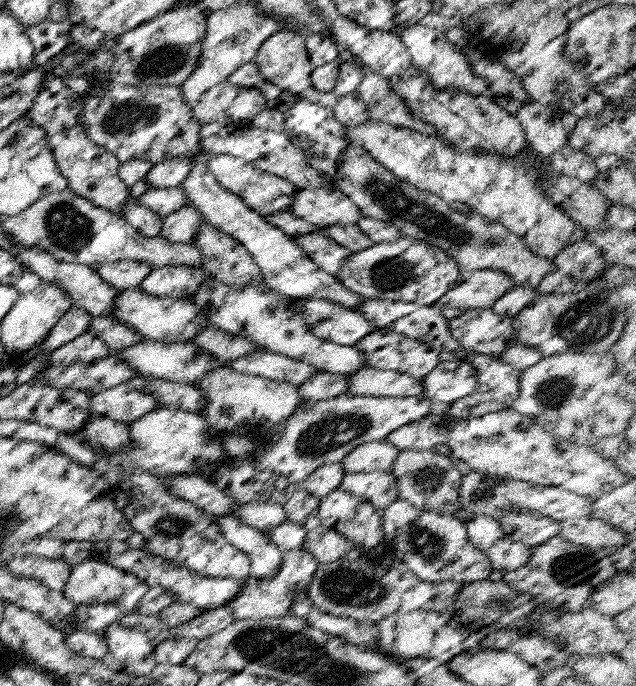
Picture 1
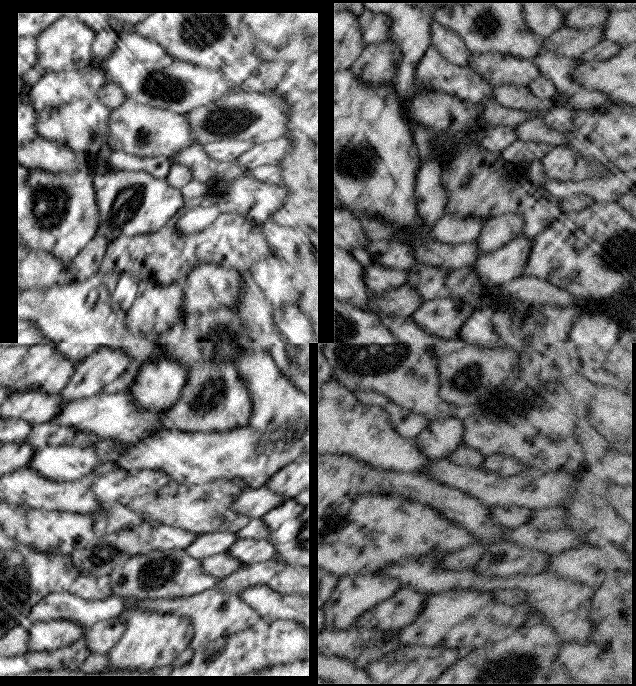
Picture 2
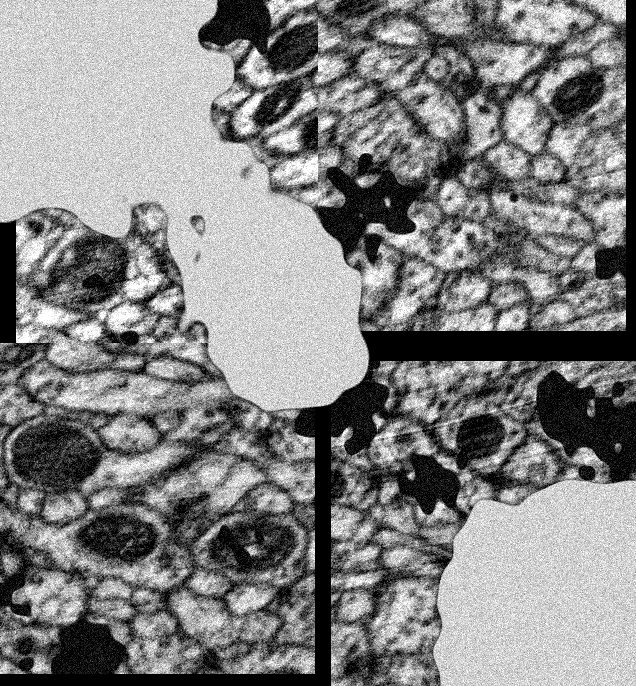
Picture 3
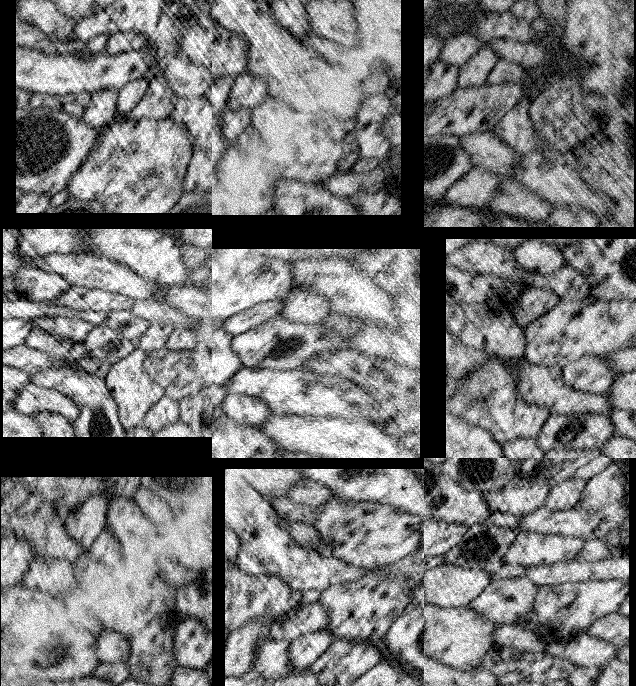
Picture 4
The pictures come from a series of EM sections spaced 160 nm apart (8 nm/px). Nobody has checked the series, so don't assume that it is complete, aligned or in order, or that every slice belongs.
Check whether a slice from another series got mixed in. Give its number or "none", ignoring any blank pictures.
none

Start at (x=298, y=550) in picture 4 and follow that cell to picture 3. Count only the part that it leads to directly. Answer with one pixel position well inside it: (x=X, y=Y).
(x=294, y=602)

